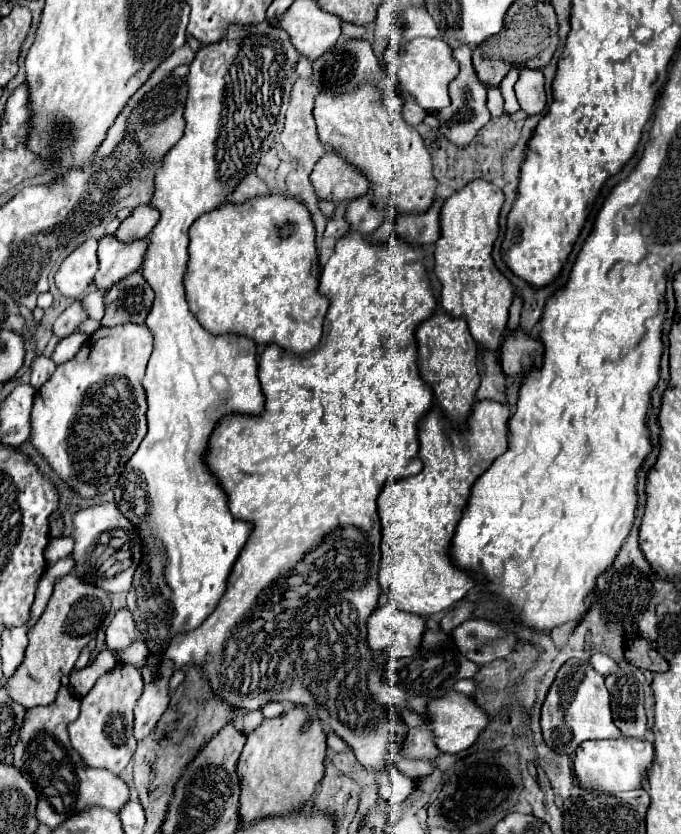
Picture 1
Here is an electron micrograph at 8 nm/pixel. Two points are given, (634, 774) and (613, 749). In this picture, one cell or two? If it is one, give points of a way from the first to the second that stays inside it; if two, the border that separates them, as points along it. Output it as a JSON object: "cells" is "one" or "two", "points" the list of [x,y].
{"cells":"one","points":[[621,772]]}

